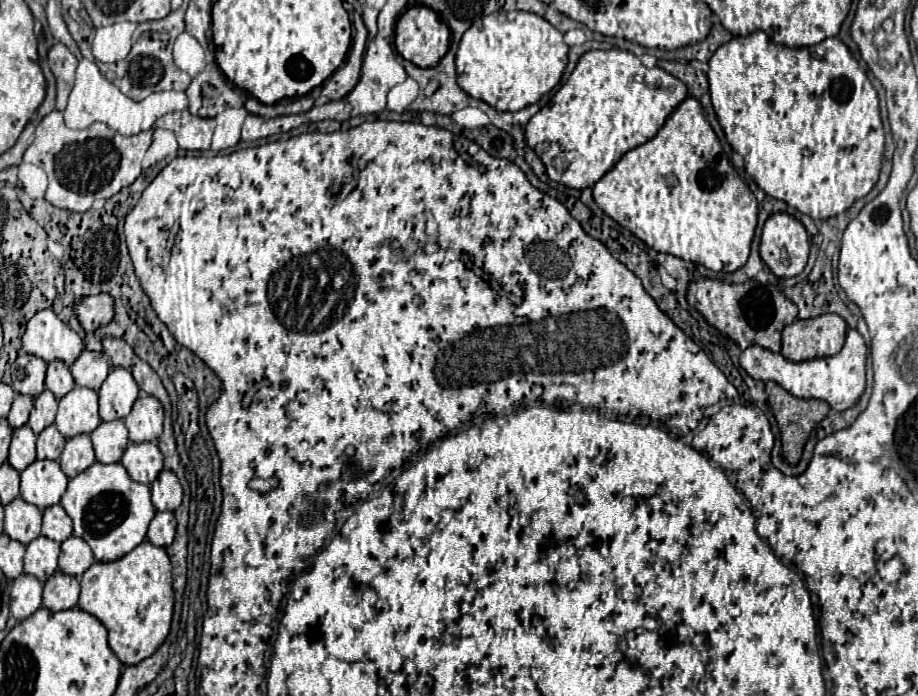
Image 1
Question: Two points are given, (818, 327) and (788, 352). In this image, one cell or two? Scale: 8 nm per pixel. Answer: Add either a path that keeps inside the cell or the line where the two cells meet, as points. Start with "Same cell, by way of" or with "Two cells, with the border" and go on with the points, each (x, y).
Same cell, by way of (799, 336)

